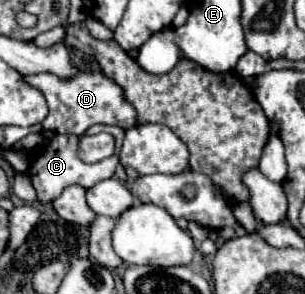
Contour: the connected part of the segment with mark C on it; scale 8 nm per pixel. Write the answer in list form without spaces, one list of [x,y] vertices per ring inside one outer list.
[[[94,125],[86,131],[86,135],[96,135],[96,133],[110,133],[116,139],[116,149],[114,155],[98,161],[98,163],[84,163],[80,161],[76,149],[78,149],[78,137],[76,135],[60,135],[56,133],[44,147],[40,153],[36,153],[30,161],[30,167],[26,171],[26,175],[32,181],[32,187],[38,193],[38,201],[40,203],[52,203],[58,195],[62,195],[62,187],[70,187],[70,185],[82,185],[86,189],[94,187],[94,183],[100,183],[102,179],[110,179],[114,175],[114,167],[118,165],[118,155],[120,155],[120,147],[122,147],[122,139],[124,139],[124,129],[122,127],[112,127],[112,125]]]

